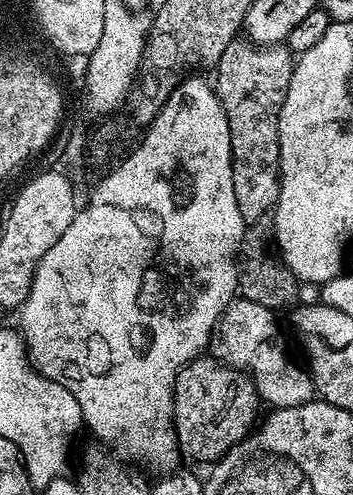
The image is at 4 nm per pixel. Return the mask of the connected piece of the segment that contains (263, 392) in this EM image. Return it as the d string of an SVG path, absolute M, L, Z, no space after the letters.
M235 296L213 326L208 349L218 362L246 374L266 405L271 404L274 409L299 407L312 401L315 394L313 380L302 365L297 366L287 356L275 318L274 311Z

